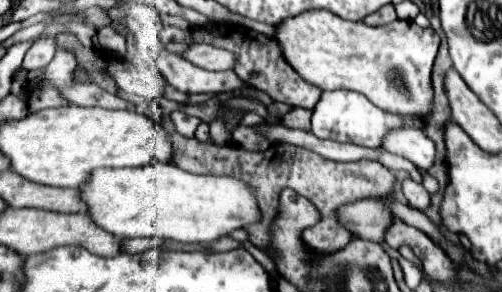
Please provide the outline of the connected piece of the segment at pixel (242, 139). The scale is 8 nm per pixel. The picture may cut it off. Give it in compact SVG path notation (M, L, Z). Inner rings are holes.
M237 126L231 132L231 136L233 136L235 146L241 146L241 148L245 148L249 152L253 152L253 150L261 152L261 150L269 148L269 142L261 134L257 134L253 128L247 128L247 126Z

